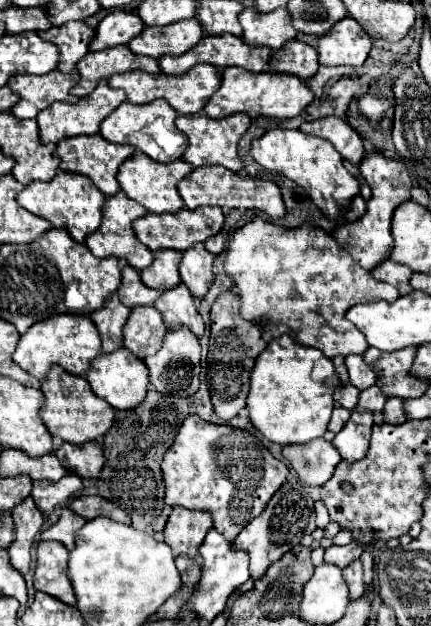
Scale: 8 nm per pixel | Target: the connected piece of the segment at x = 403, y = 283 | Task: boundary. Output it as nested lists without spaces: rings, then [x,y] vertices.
[[[384,259],[380,265],[376,265],[372,269],[372,277],[374,279],[380,279],[384,283],[390,283],[394,285],[402,295],[410,293],[412,287],[410,287],[410,275],[412,275],[412,269],[408,265],[402,265],[402,263],[396,263],[392,259]]]

